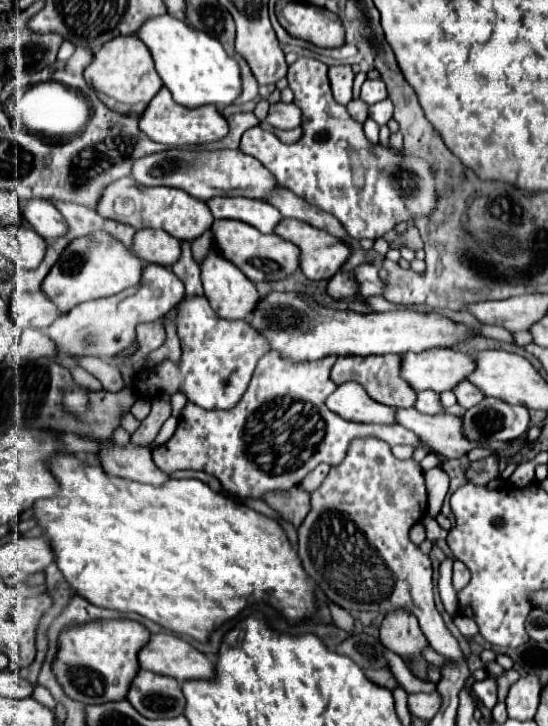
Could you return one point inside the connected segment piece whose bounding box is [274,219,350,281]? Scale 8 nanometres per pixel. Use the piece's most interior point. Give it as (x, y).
(321, 255)

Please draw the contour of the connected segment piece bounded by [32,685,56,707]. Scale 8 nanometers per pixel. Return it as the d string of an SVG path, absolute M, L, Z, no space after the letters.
M36 685L36 689L34 689L32 697L34 697L36 701L44 703L46 707L50 707L50 705L56 705L56 701L54 701L54 699L52 699L52 695L50 695L50 691L48 691L48 689L44 689L42 685Z

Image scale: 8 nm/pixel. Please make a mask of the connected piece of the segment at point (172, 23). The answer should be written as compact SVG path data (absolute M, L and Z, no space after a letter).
M160 15L148 19L136 33L136 37L150 49L156 71L164 85L170 89L172 99L184 107L200 105L232 105L240 95L240 69L238 63L226 55L220 41L204 31L192 29L184 21Z

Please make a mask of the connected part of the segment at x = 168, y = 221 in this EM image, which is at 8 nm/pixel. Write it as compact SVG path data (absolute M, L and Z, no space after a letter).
M124 177L114 181L104 189L104 195L98 203L98 213L102 217L122 221L126 225L132 225L134 229L164 229L172 237L180 241L194 241L198 239L206 229L212 227L212 213L208 205L200 199L190 197L182 189L174 187L146 187L134 181L132 177Z

